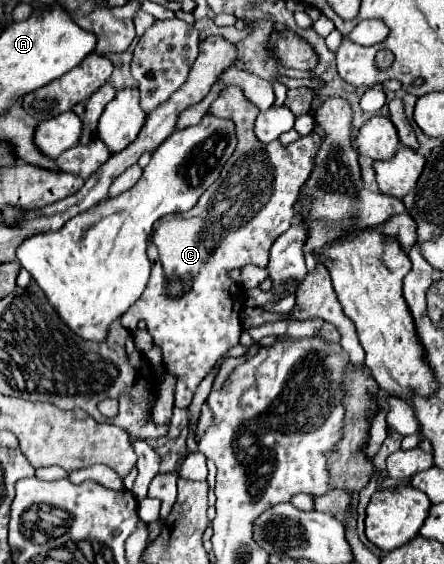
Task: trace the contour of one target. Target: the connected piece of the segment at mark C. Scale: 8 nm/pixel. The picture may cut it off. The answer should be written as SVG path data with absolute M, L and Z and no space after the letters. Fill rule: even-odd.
M226 87L210 105L210 113L234 121L238 147L230 161L224 165L220 179L210 185L198 205L178 219L160 219L154 235L148 241L148 259L152 265L150 281L140 299L120 317L128 331L136 331L140 319L146 321L154 345L162 351L162 363L170 375L176 377L174 407L186 409L192 395L212 365L232 347L240 337L240 311L244 295L228 273L244 265L268 265L268 249L288 231L294 217L294 203L300 195L320 135L310 133L292 145L284 147L280 141L268 145L260 143L254 135L254 121L258 107L252 105L240 87Z

